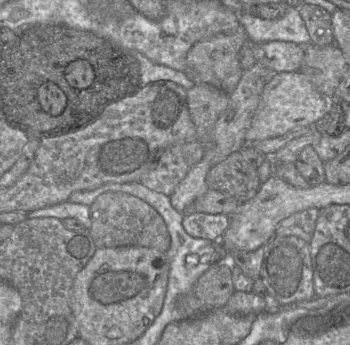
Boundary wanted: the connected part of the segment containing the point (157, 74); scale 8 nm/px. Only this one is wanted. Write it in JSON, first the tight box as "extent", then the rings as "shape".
{"extent":[127,51,196,90],"shape":[[[138,51],[127,52],[133,56],[141,66],[142,87],[158,81],[172,81],[186,90],[196,85],[182,71],[155,63]]]}

